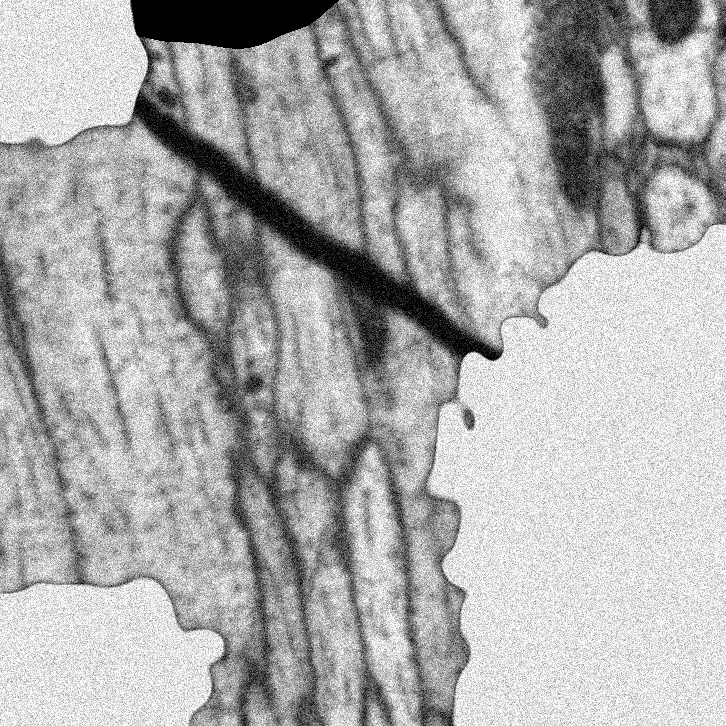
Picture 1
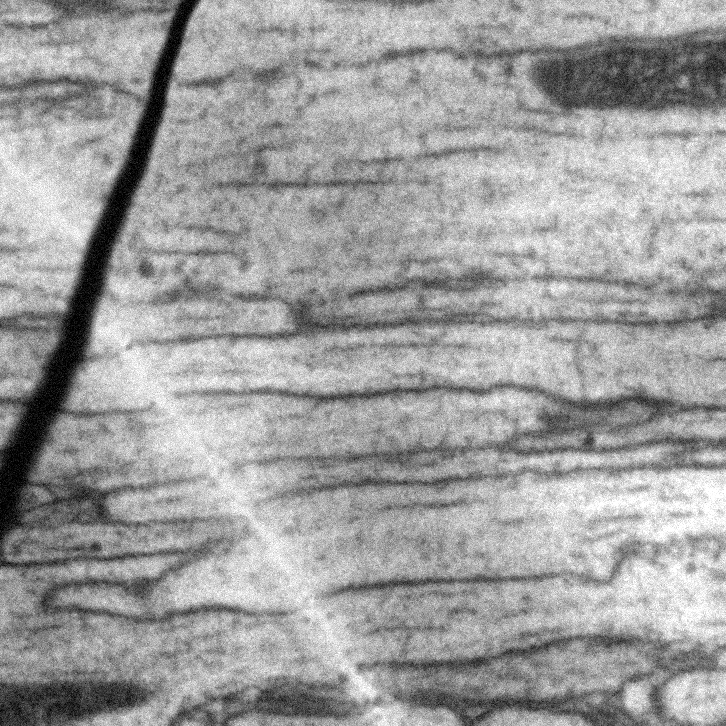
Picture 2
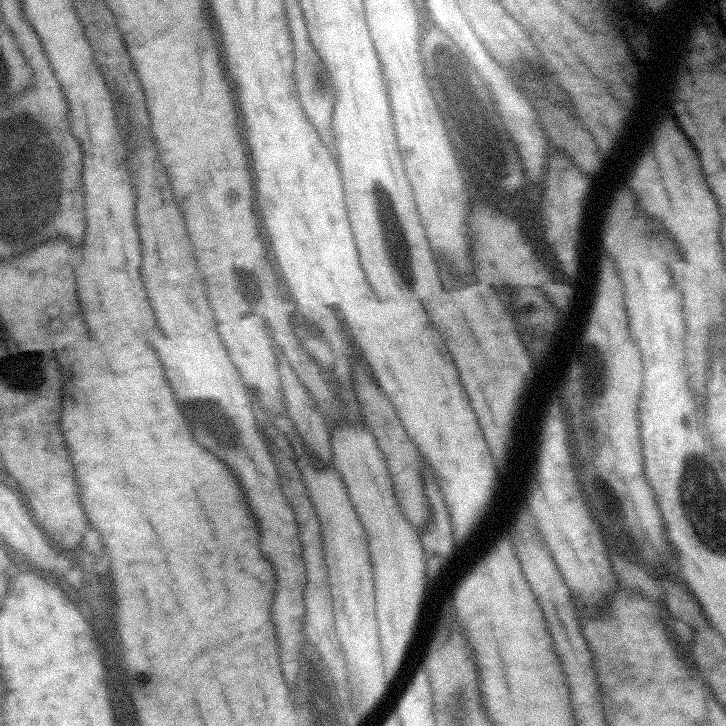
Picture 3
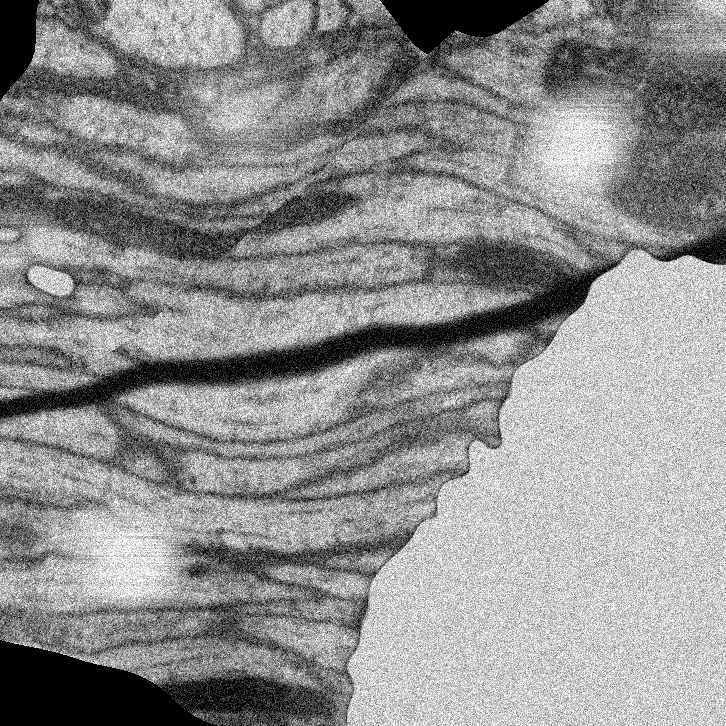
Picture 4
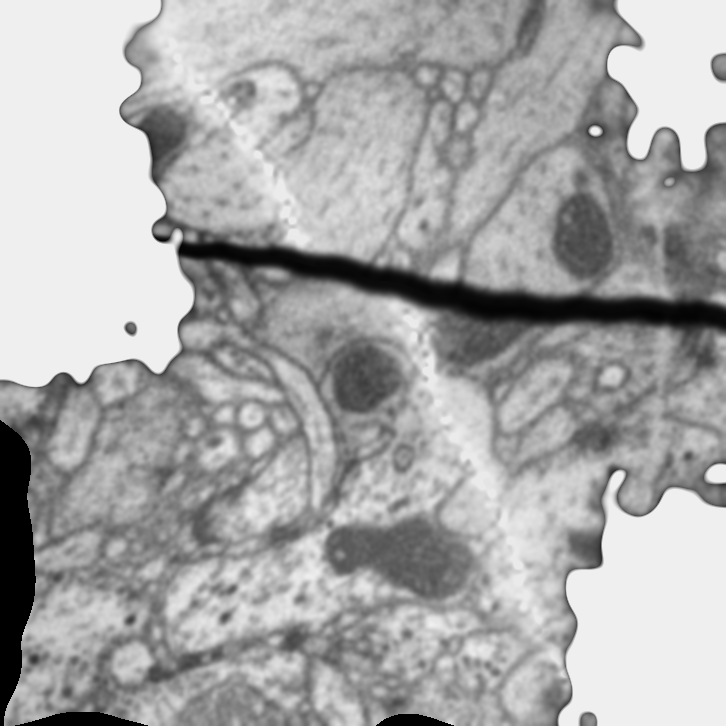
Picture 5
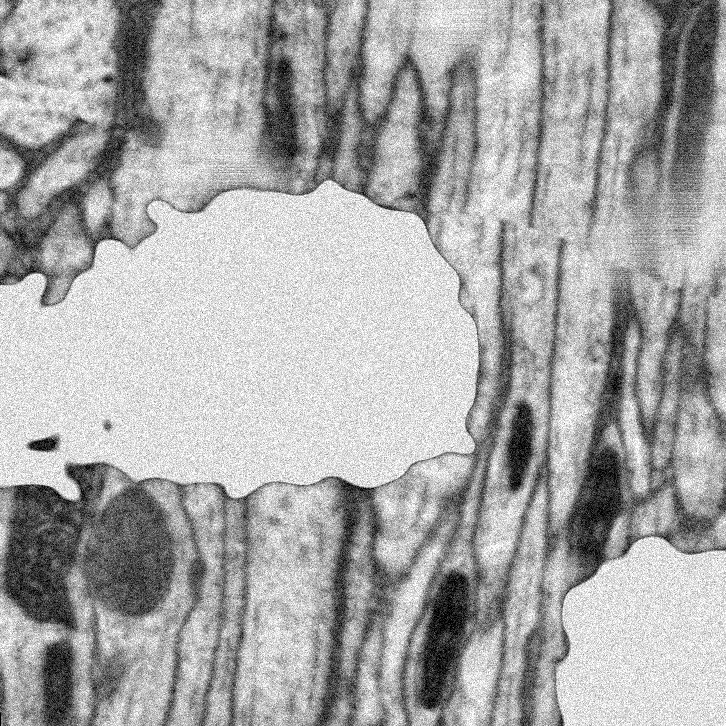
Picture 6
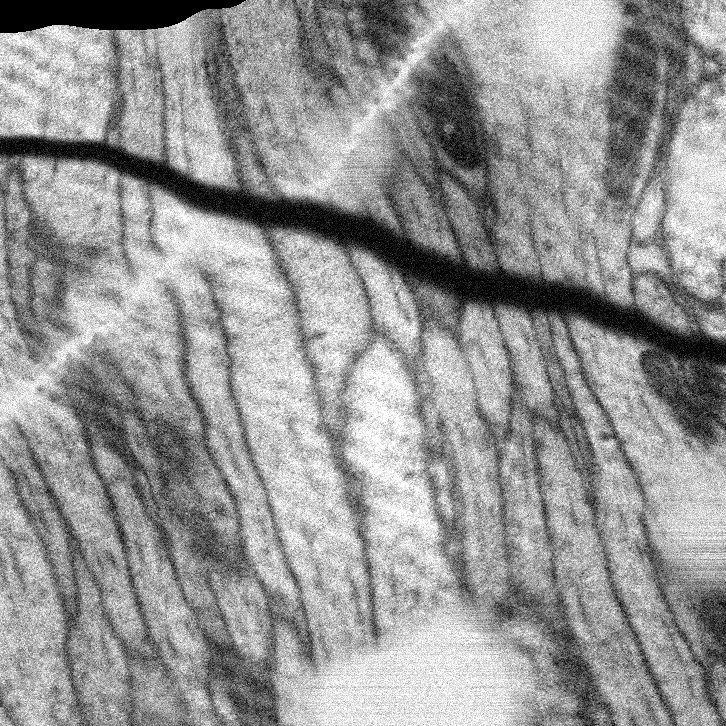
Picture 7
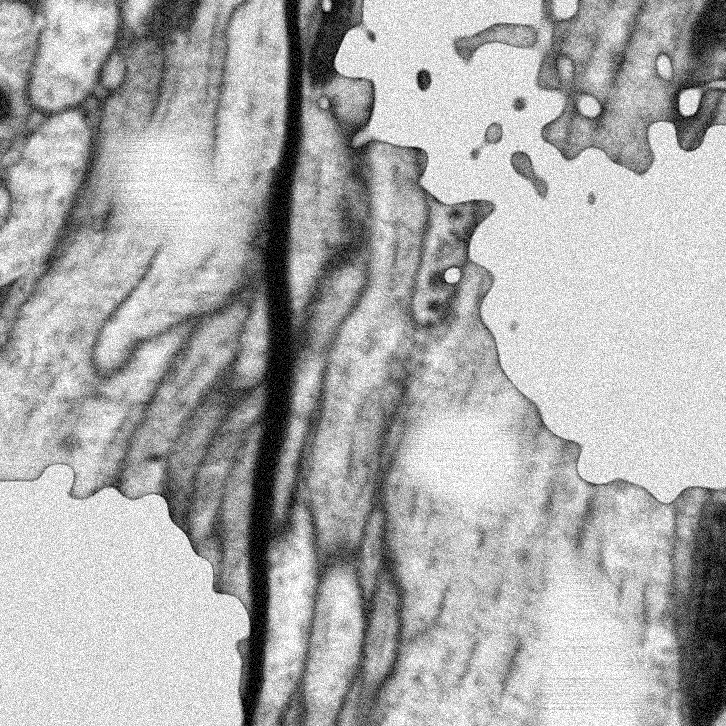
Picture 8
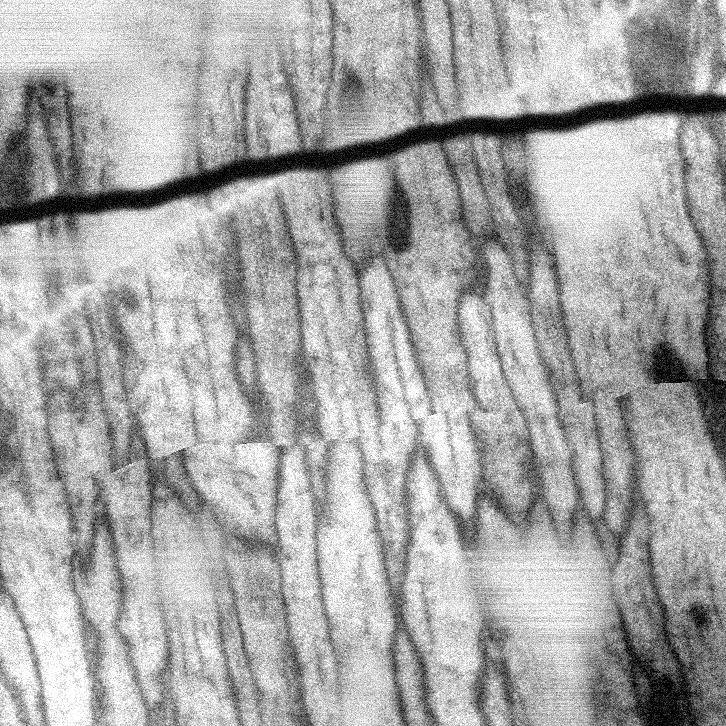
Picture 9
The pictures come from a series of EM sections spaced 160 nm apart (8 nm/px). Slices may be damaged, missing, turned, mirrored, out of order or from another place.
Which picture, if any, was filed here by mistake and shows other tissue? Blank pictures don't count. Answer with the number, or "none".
5

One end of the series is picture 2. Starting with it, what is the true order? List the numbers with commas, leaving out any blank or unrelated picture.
2, 8, 1, 9, 7, 3, 6, 4

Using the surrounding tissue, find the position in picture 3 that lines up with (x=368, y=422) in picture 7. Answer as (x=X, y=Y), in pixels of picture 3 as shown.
(x=417, y=357)

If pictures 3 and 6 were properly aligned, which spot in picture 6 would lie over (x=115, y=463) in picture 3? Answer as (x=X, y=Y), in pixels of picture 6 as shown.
(x=129, y=238)

